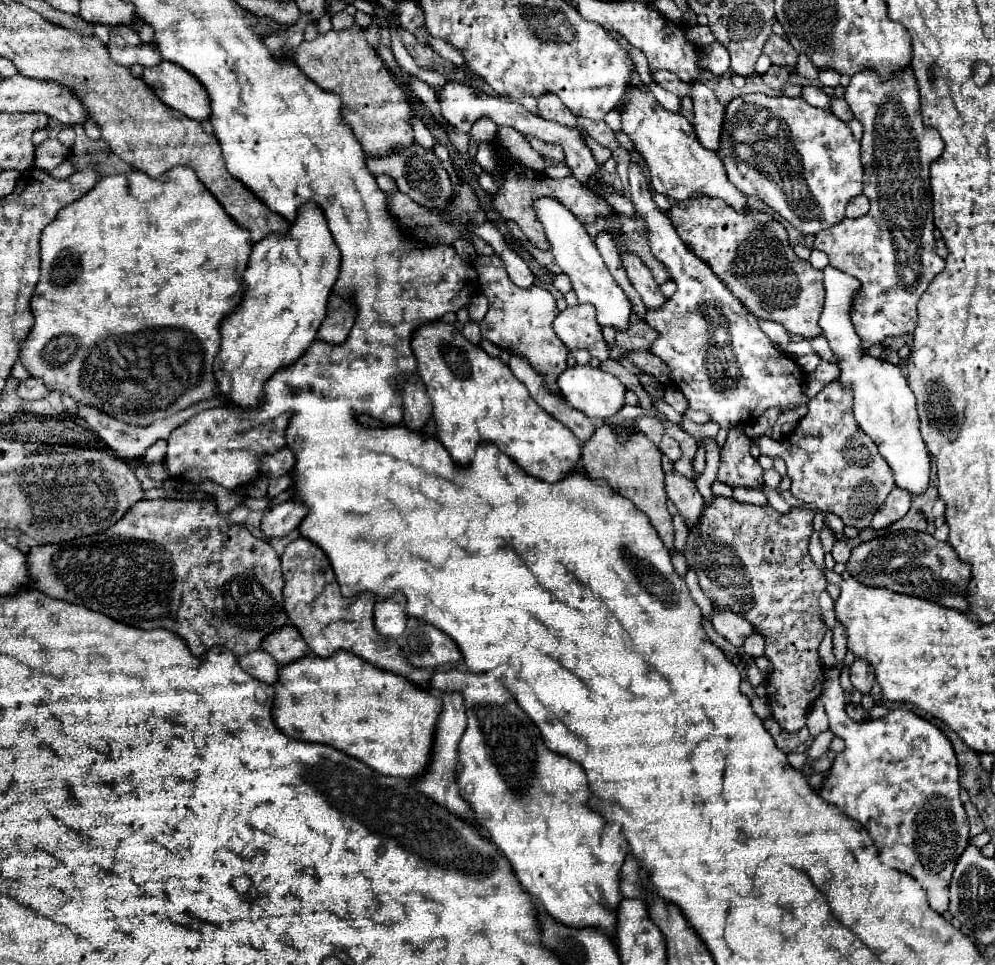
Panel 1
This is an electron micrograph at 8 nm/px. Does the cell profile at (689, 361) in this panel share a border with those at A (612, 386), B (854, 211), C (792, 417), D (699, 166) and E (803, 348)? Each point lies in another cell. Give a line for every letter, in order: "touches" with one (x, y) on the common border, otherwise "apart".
A: apart
B: apart
C: touches (794, 408)
D: touches (648, 179)
E: touches (788, 355)

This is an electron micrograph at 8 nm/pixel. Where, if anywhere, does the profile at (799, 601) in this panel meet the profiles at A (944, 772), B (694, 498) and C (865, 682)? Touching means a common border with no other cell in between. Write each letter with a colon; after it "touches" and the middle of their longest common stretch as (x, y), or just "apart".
A: touches (823, 682)
B: touches (700, 518)
C: apart

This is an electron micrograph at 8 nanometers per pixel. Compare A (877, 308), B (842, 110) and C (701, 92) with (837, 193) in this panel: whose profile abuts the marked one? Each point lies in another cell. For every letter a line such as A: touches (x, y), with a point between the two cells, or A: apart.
A: touches (862, 167)
B: touches (838, 117)
C: touches (722, 129)

